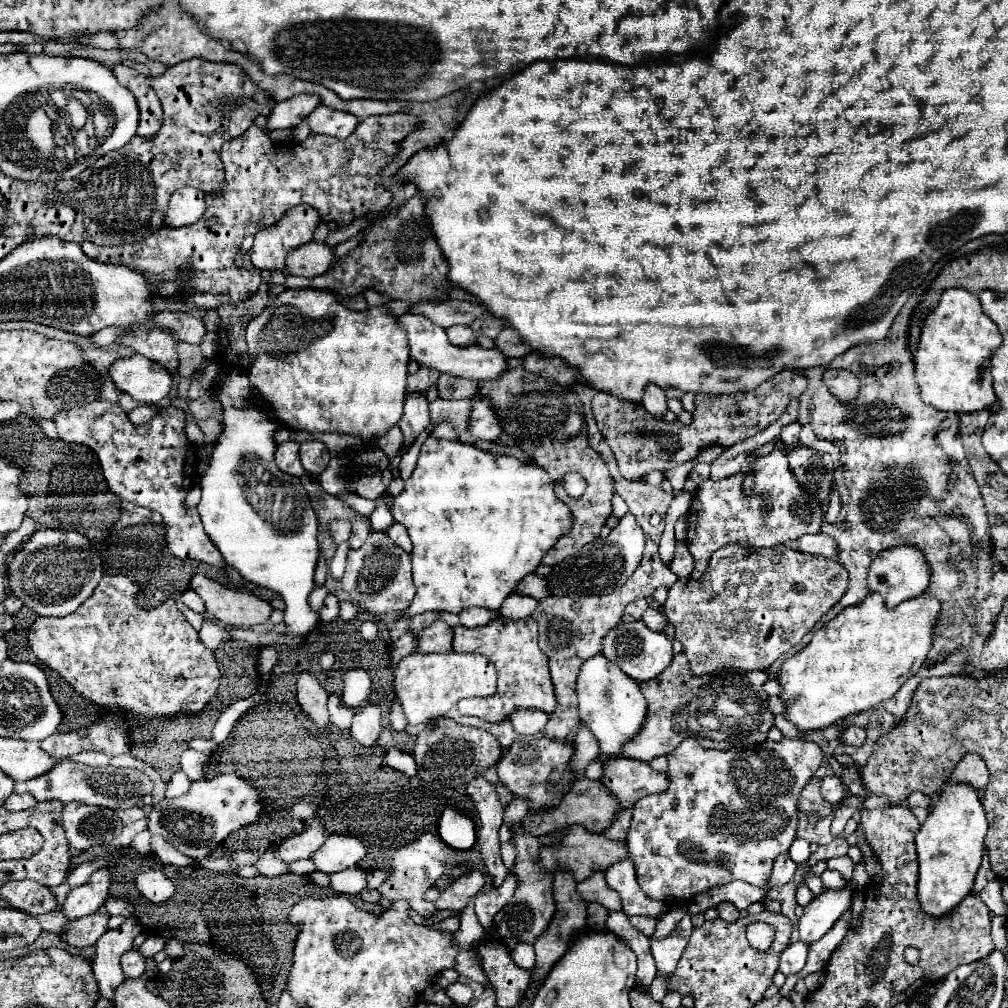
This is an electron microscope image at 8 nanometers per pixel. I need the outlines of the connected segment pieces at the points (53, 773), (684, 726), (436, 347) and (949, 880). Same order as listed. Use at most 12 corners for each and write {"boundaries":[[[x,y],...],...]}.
{"boundaries":[[[58,760],[14,792],[126,810],[152,792],[136,768]],[[678,654],[640,682],[646,720],[620,758],[648,762],[686,736],[764,742],[766,672],[694,676]],[[424,316],[396,318],[420,368],[496,380],[506,358],[478,344],[458,348]],[[946,784],[916,834],[916,898],[950,916],[982,862],[976,790]]]}

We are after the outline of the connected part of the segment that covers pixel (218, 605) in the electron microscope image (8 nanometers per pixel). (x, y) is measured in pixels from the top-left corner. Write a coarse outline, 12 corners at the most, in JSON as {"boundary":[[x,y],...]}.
{"boundary":[[192,576],[206,614],[248,628],[272,606],[246,590]]}

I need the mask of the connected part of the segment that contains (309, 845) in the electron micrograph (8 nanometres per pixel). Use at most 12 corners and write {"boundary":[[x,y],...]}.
{"boundary":[[312,824],[280,844],[284,862],[310,858],[326,832]]}

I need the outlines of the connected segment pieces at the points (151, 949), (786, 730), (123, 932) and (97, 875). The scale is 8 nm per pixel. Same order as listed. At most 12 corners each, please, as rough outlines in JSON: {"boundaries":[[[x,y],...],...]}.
{"boundaries":[[[151,935],[137,950],[143,957],[153,958],[164,948],[161,936]],[[783,715],[775,716],[775,726],[786,738],[802,738],[804,732]],[[136,918],[96,942],[94,976],[102,998],[124,982],[120,956],[132,950]],[[108,870],[72,888],[60,908],[68,920],[94,914],[108,898]]]}

